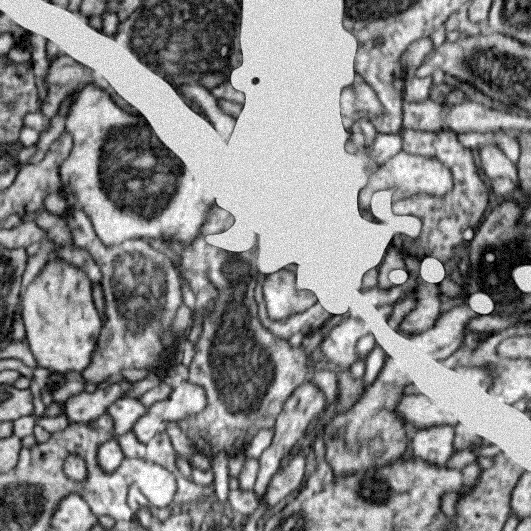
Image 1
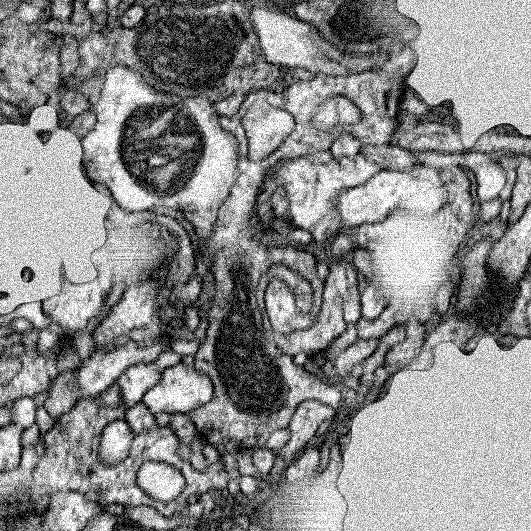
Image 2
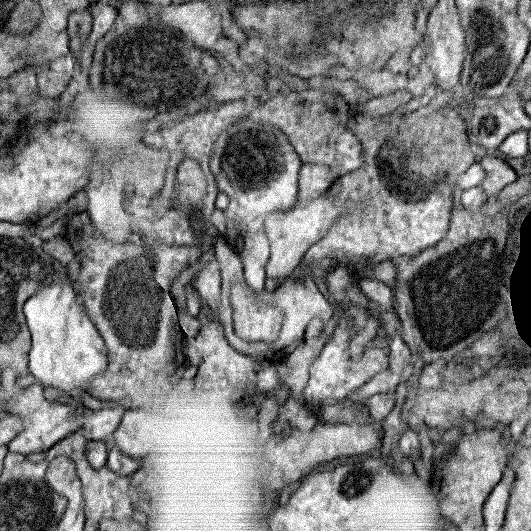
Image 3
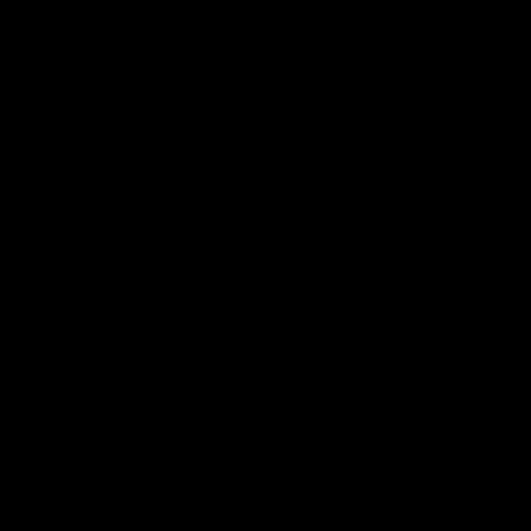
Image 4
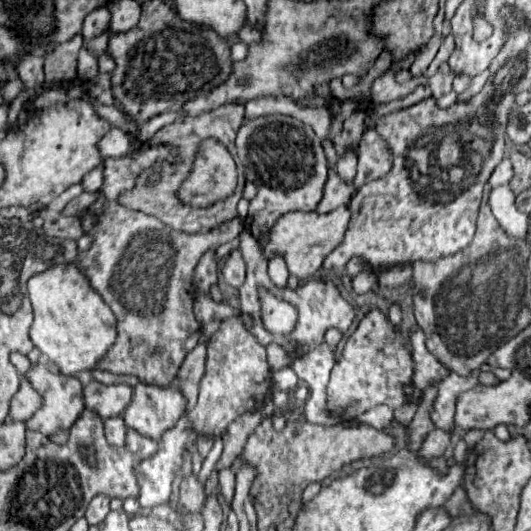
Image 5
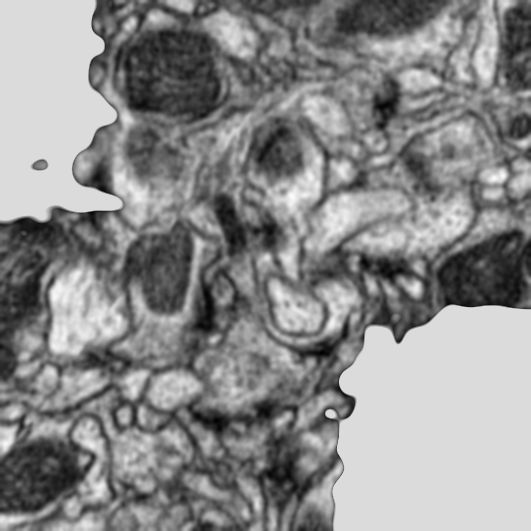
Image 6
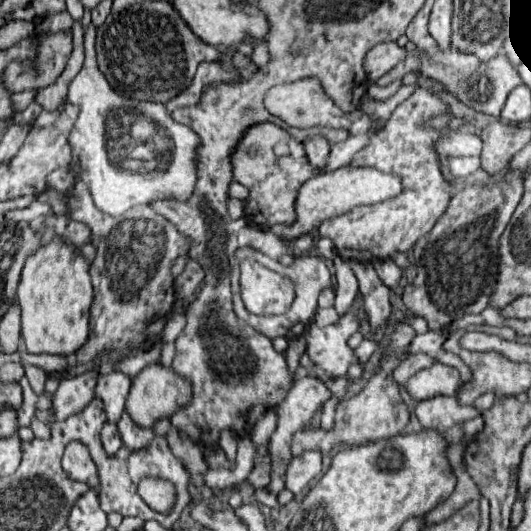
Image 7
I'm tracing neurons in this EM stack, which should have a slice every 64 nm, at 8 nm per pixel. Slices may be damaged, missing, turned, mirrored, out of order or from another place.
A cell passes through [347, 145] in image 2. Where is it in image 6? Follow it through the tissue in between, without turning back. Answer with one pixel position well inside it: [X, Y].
[342, 173]

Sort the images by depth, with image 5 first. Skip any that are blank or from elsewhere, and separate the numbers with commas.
5, 3, 6, 7, 1, 2

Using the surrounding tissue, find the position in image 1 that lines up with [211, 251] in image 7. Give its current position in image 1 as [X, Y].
[225, 267]

